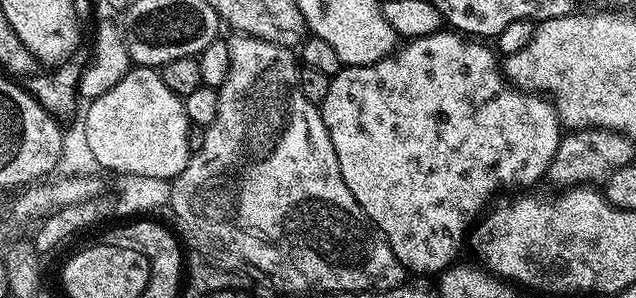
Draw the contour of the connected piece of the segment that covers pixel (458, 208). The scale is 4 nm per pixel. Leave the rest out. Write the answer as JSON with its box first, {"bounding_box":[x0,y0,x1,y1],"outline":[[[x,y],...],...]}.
{"bounding_box":[318,30,562,276],"outline":[[[441,30],[438,32],[432,32],[429,36],[417,36],[409,39],[408,44],[397,47],[393,55],[386,56],[384,59],[374,62],[373,64],[367,64],[366,66],[358,66],[353,68],[351,66],[341,67],[340,73],[337,76],[333,76],[330,79],[330,90],[326,90],[326,98],[318,105],[320,109],[320,116],[324,120],[326,130],[330,134],[330,142],[334,146],[334,154],[338,154],[338,166],[340,167],[340,173],[342,178],[346,182],[346,186],[350,186],[350,194],[354,194],[354,198],[358,202],[358,206],[362,206],[362,210],[372,219],[378,226],[380,233],[386,237],[390,242],[390,246],[394,250],[394,254],[398,258],[398,262],[402,262],[402,266],[409,272],[421,272],[422,275],[428,276],[433,274],[439,274],[446,268],[451,268],[457,263],[456,255],[460,252],[460,247],[465,247],[466,237],[469,235],[470,229],[477,223],[478,217],[489,207],[488,199],[495,194],[499,188],[508,188],[511,184],[532,184],[539,176],[543,177],[547,173],[550,162],[554,158],[554,154],[558,150],[560,145],[560,138],[562,135],[562,121],[559,113],[556,112],[555,103],[551,99],[545,98],[543,95],[535,92],[526,92],[522,88],[516,87],[511,80],[504,73],[501,61],[498,59],[497,53],[493,51],[491,47],[487,48],[487,43],[481,42],[476,38],[469,38],[467,35],[461,34],[455,30]]]}

